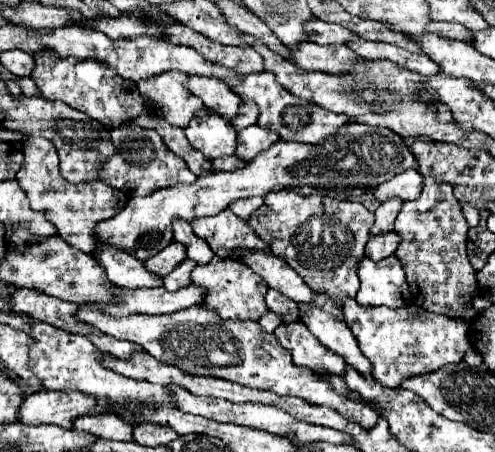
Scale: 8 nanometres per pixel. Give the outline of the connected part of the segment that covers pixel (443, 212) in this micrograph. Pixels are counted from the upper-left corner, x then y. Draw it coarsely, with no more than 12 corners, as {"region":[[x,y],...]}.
{"region":[[426,178],[394,222],[418,308],[464,318],[478,294],[452,186]]}

